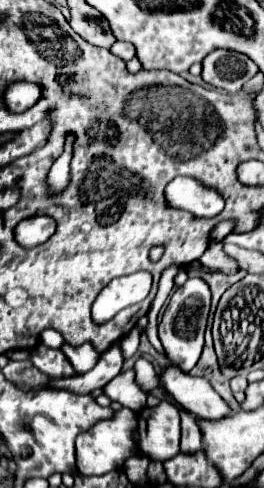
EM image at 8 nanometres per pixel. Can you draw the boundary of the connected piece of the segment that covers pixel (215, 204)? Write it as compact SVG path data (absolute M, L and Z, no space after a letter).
M174 178L164 188L166 204L174 210L186 210L194 218L214 218L222 212L224 200L218 192L204 188L192 178Z

